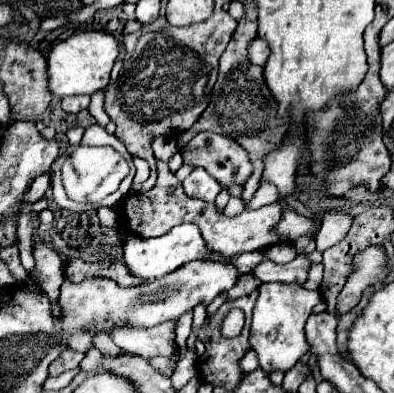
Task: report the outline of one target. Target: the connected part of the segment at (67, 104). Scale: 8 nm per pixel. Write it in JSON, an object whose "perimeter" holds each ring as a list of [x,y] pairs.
{"perimeter":[[[79,95],[79,97],[63,97],[61,107],[67,113],[79,113],[81,109],[89,107],[89,97],[83,97],[83,95]]]}

